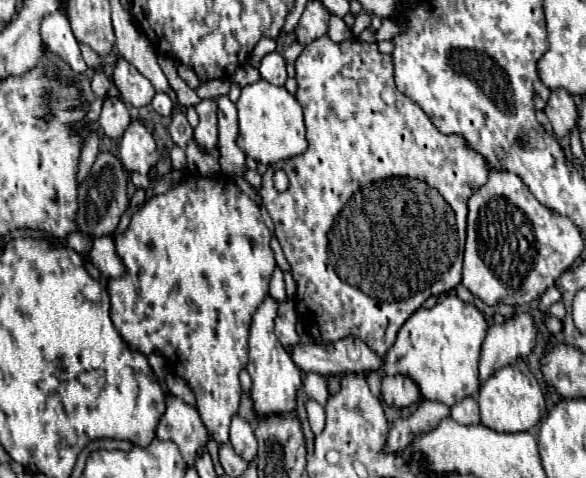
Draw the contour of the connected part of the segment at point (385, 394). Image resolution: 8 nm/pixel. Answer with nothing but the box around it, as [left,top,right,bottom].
[381,375,419,409]

